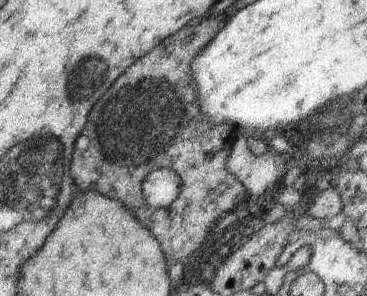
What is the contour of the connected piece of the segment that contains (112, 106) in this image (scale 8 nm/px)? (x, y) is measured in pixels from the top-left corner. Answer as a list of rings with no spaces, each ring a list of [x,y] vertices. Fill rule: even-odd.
[[[213,18],[203,20],[193,28],[185,26],[171,38],[166,38],[157,48],[153,48],[147,56],[129,66],[113,82],[109,92],[93,106],[87,126],[73,150],[71,176],[77,182],[77,186],[81,190],[97,190],[107,198],[119,200],[141,222],[141,226],[145,226],[159,241],[168,266],[181,262],[187,268],[187,260],[193,256],[195,250],[201,248],[205,236],[215,223],[227,212],[242,208],[247,201],[245,186],[225,168],[233,148],[233,141],[238,134],[237,126],[227,126],[227,124],[213,126],[201,114],[201,110],[197,110],[193,96],[193,90],[197,90],[197,86],[189,82],[193,58],[201,54],[205,46],[215,40],[221,28],[223,22]],[[162,168],[173,170],[179,176],[181,188],[179,196],[167,208],[155,210],[147,206],[147,202],[143,200],[143,180],[147,178],[149,172]]]

